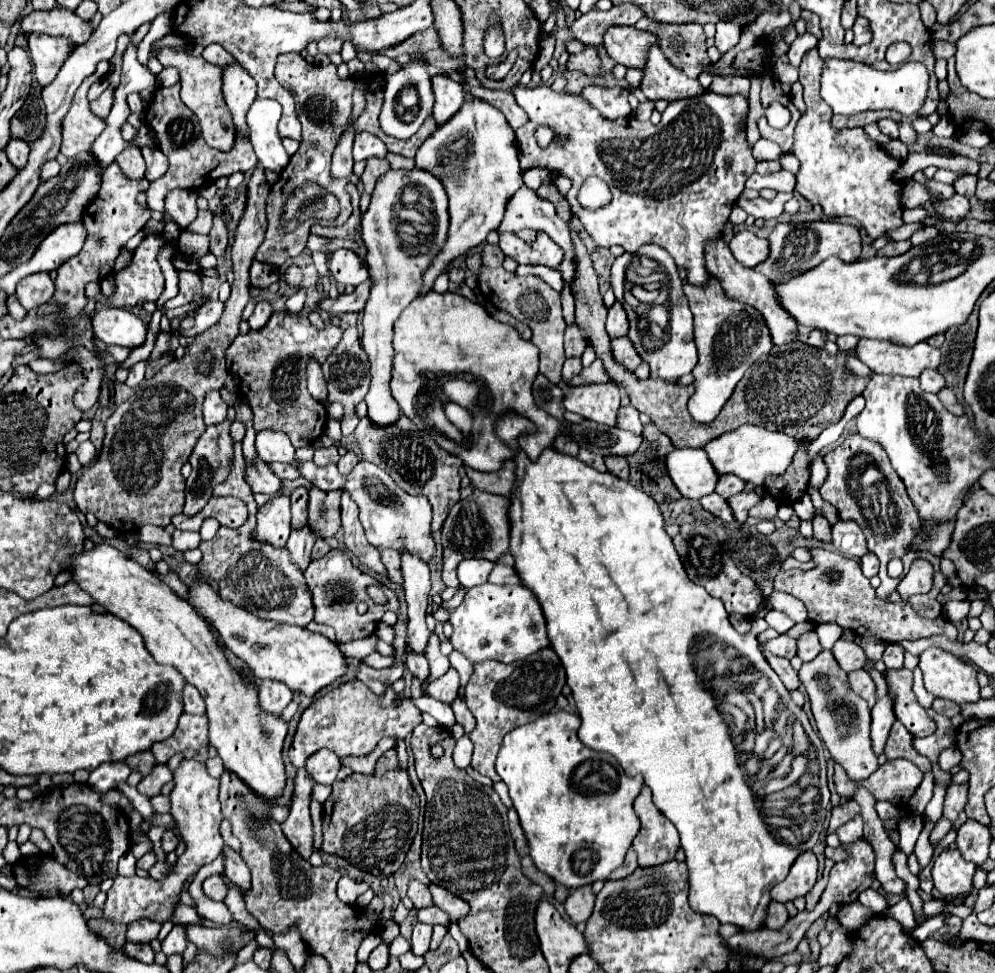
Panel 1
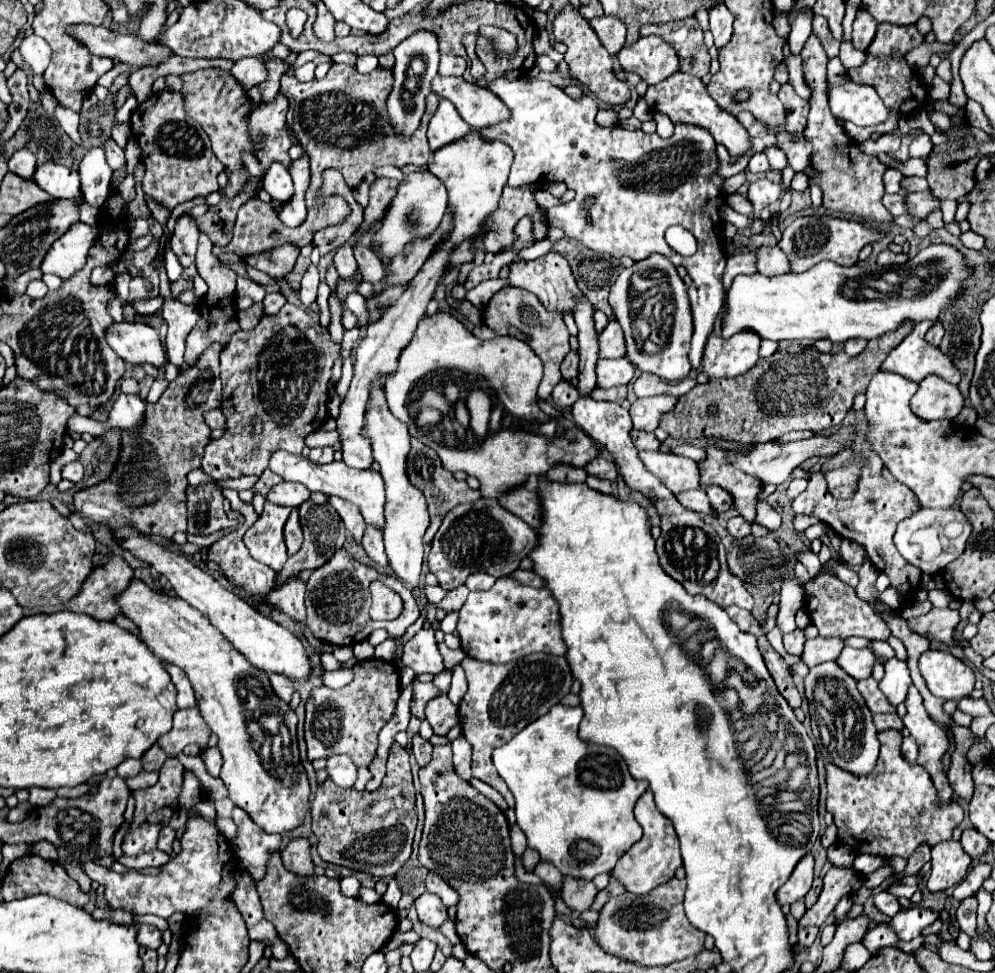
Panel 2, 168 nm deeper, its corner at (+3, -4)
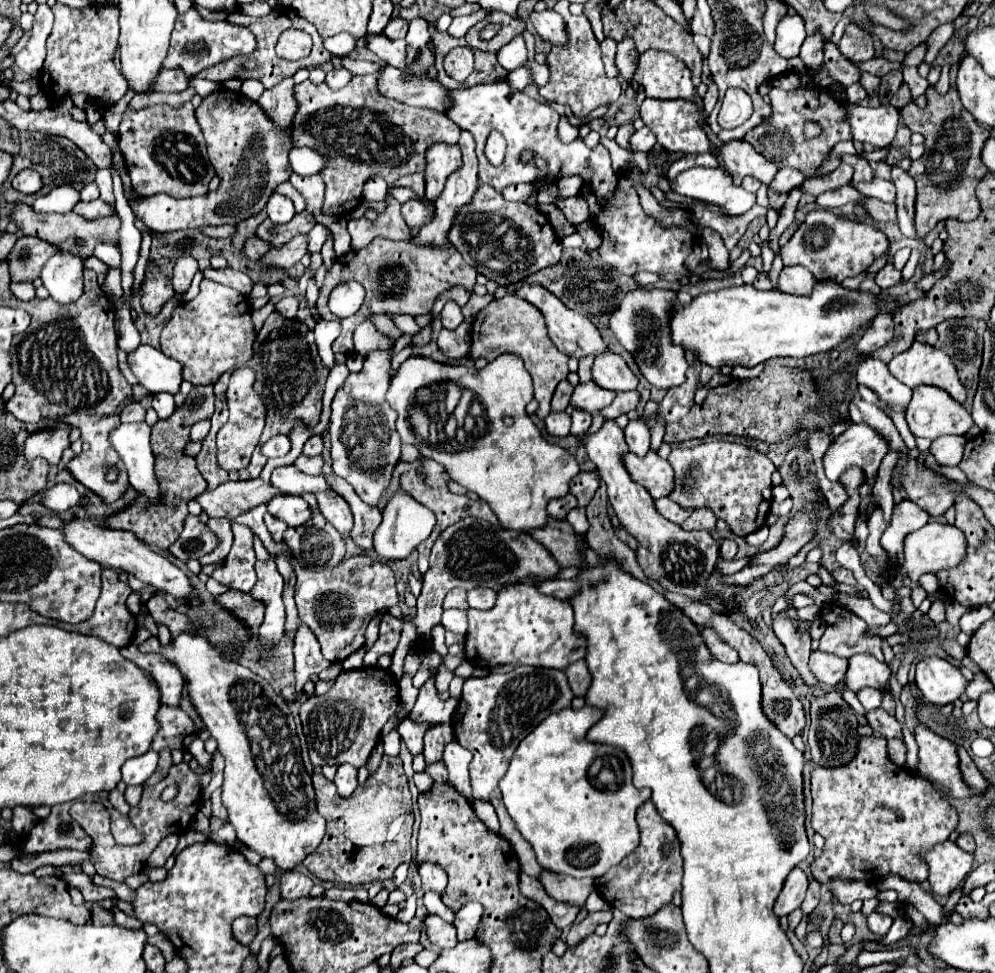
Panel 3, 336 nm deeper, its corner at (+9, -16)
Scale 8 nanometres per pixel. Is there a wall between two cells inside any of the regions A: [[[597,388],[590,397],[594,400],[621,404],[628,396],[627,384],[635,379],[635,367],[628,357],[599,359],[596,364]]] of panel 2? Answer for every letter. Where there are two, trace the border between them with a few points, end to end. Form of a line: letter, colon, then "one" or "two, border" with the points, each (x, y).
A: two, border (626, 385), (611, 387), (597, 387)

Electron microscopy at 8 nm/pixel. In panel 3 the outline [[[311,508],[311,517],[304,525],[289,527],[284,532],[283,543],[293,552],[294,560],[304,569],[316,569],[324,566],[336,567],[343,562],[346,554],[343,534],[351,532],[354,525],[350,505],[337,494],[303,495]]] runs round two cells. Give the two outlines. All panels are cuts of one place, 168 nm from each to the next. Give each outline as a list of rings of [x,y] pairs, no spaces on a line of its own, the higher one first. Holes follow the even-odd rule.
[[[318,493],[315,494],[319,511],[334,526],[340,535],[351,532],[354,525],[350,505],[337,494]]]
[[[309,494],[303,498],[310,505],[311,517],[304,525],[287,528],[283,543],[304,569],[336,567],[346,554],[345,541],[319,511],[316,496]]]

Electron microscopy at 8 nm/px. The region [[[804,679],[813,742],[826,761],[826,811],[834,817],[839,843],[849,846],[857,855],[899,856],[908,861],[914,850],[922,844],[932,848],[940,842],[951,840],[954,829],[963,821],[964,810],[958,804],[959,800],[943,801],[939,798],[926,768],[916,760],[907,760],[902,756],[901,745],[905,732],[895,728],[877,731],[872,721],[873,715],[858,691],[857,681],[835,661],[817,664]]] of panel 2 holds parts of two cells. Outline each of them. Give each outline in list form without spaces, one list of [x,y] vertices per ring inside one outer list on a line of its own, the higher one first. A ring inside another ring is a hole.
[[[835,661],[817,664],[804,679],[815,749],[818,748],[826,763],[835,764],[853,775],[872,772],[878,761],[880,744],[873,715],[858,691],[857,681]]]
[[[888,729],[878,730],[877,737],[880,744],[876,766],[867,775],[853,775],[832,763],[826,763],[826,811],[831,812],[838,832],[838,841],[849,846],[855,854],[869,854],[881,857],[908,858],[920,845],[927,844],[930,848],[940,842],[952,839],[954,829],[964,818],[964,810],[958,804],[959,800],[943,801],[938,797],[938,791],[932,783],[929,772],[916,760],[907,760],[901,754],[901,745],[905,732]]]

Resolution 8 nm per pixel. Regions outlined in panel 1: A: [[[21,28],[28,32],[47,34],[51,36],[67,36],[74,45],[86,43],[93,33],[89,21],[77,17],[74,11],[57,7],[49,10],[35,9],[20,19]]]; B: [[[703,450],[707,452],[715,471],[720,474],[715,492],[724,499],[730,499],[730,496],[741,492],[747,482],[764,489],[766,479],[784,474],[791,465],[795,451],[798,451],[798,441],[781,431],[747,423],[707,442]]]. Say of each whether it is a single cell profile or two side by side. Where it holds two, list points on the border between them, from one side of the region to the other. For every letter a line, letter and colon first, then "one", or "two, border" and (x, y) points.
A: one
B: two, border (720, 475), (731, 473), (746, 482)

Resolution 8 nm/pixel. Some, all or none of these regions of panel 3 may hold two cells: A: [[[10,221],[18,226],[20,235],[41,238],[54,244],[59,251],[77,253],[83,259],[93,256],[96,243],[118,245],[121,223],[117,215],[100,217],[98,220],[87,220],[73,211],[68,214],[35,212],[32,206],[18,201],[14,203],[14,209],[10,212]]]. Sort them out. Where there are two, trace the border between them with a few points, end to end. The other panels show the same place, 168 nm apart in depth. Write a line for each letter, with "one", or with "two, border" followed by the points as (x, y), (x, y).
A: one

